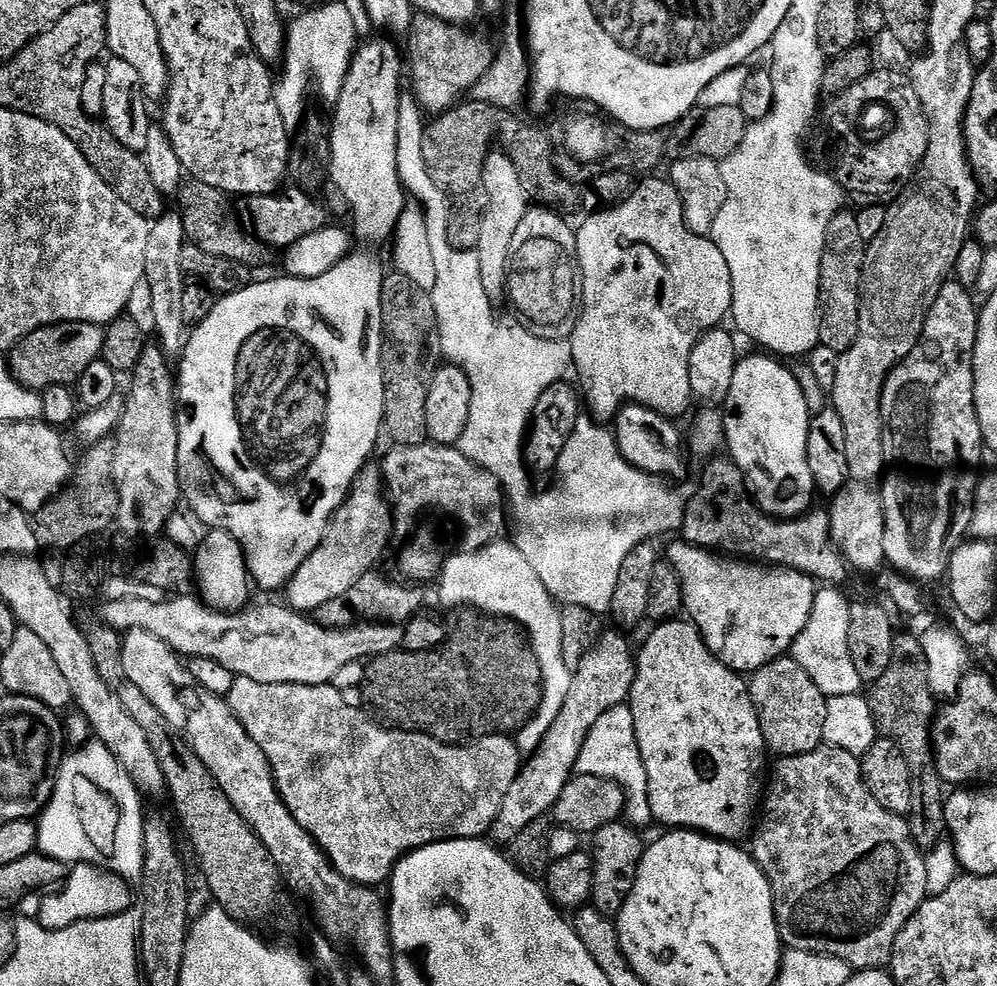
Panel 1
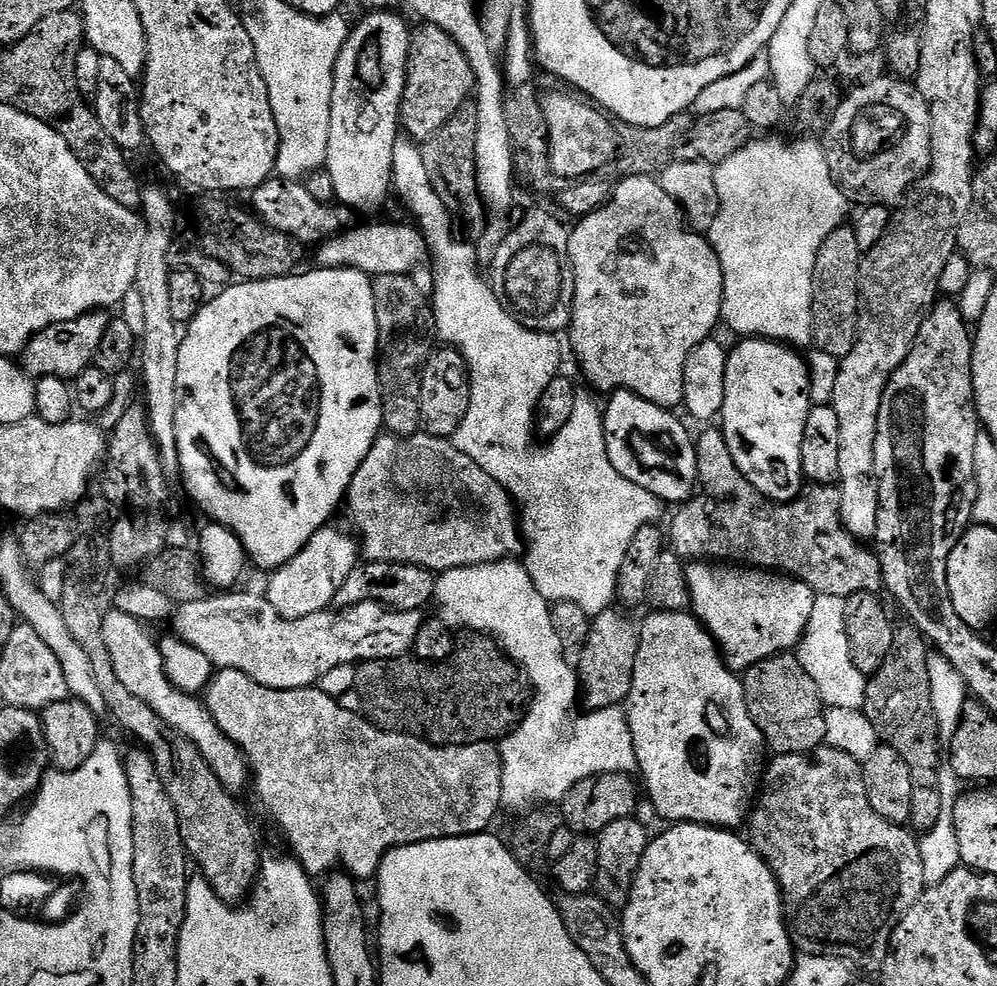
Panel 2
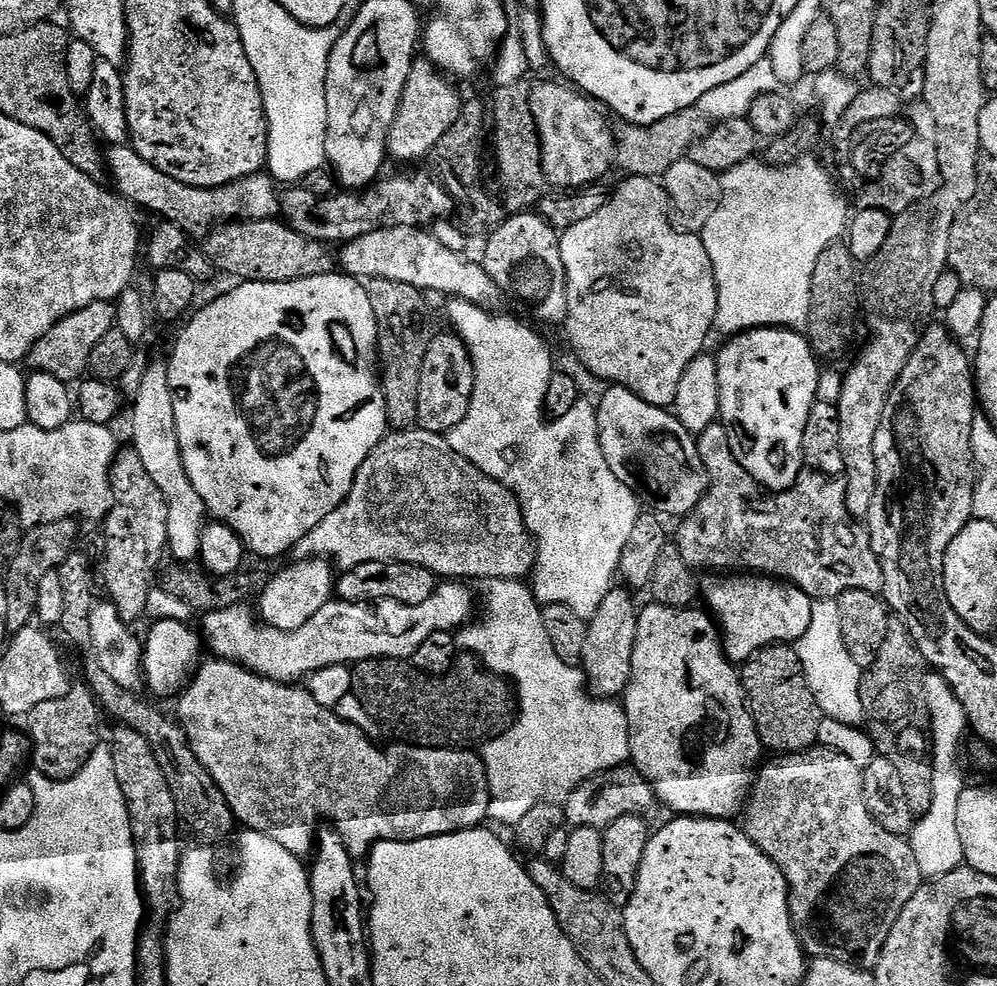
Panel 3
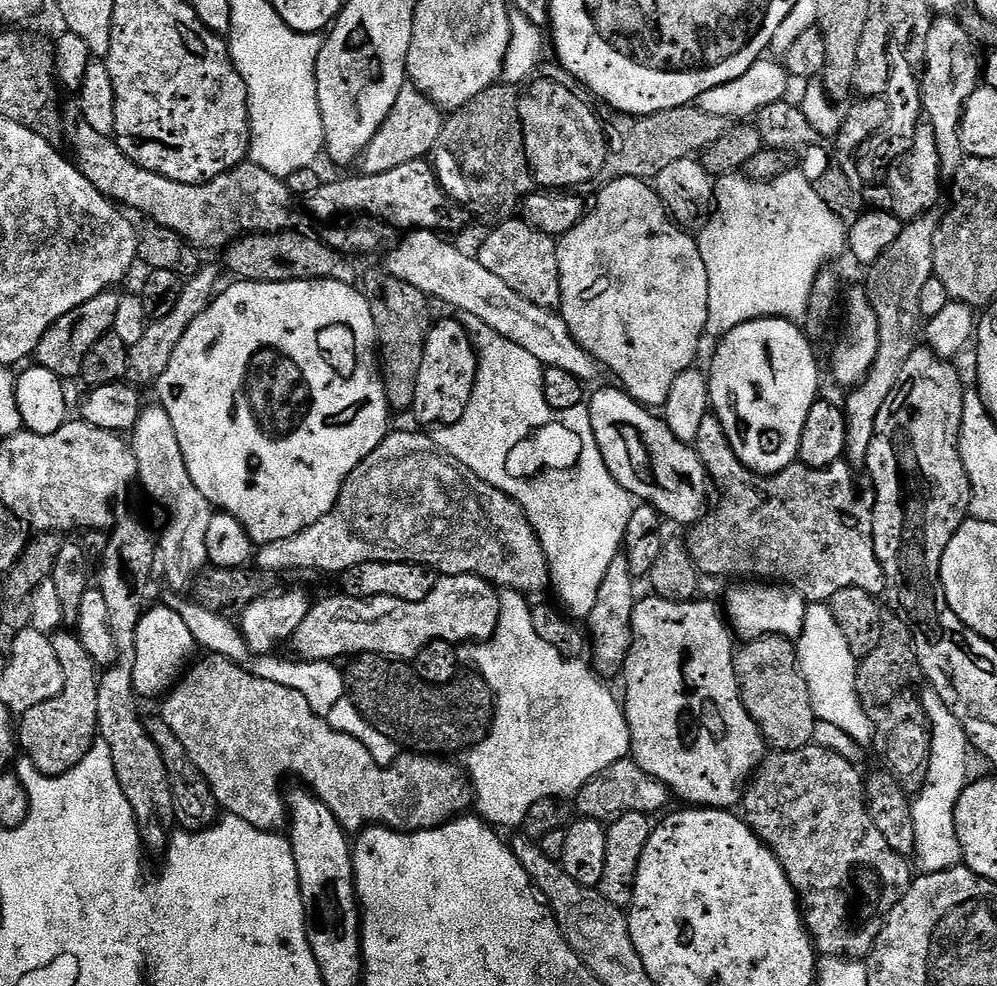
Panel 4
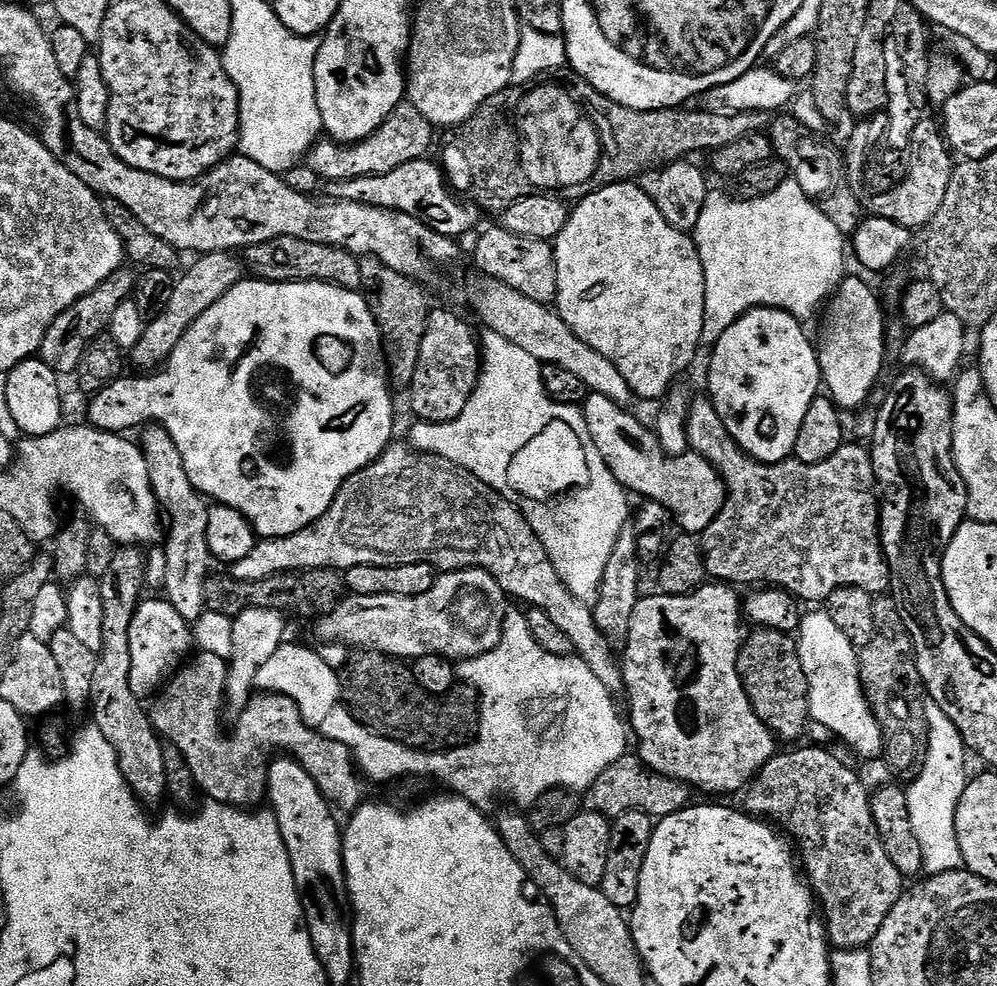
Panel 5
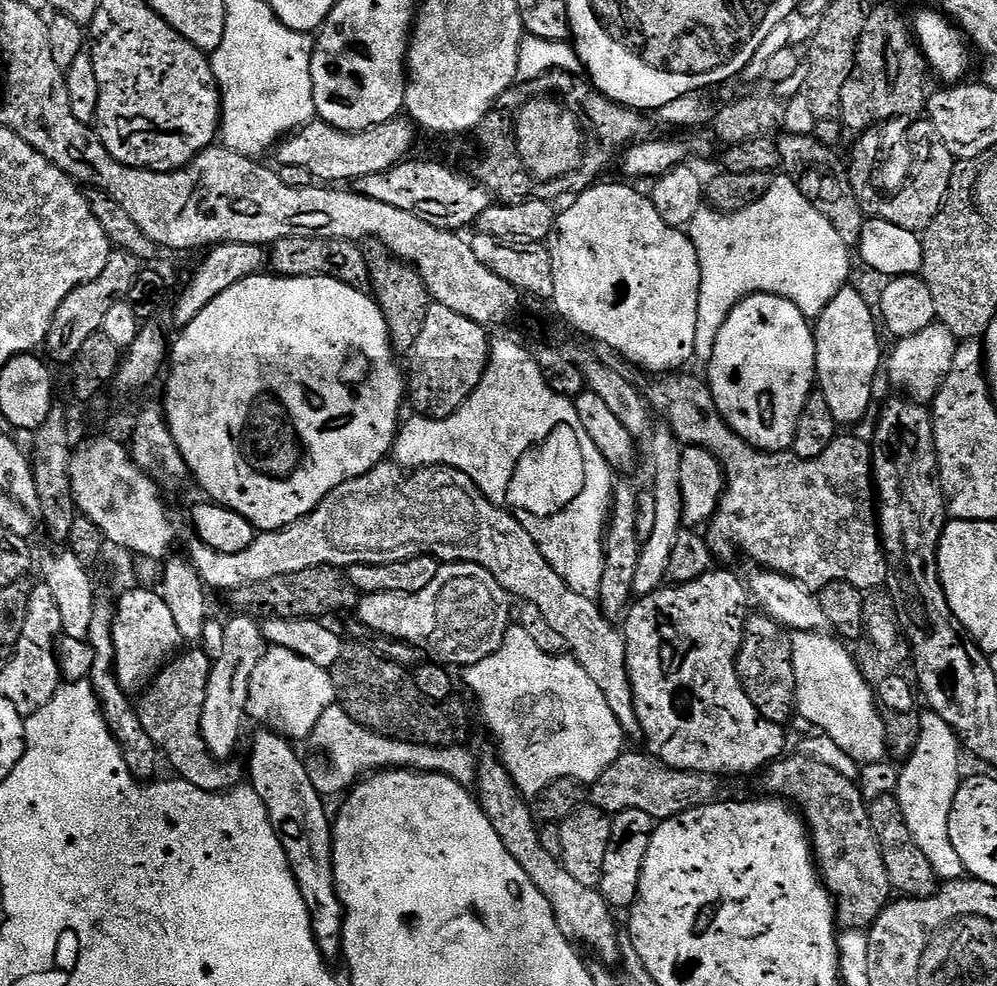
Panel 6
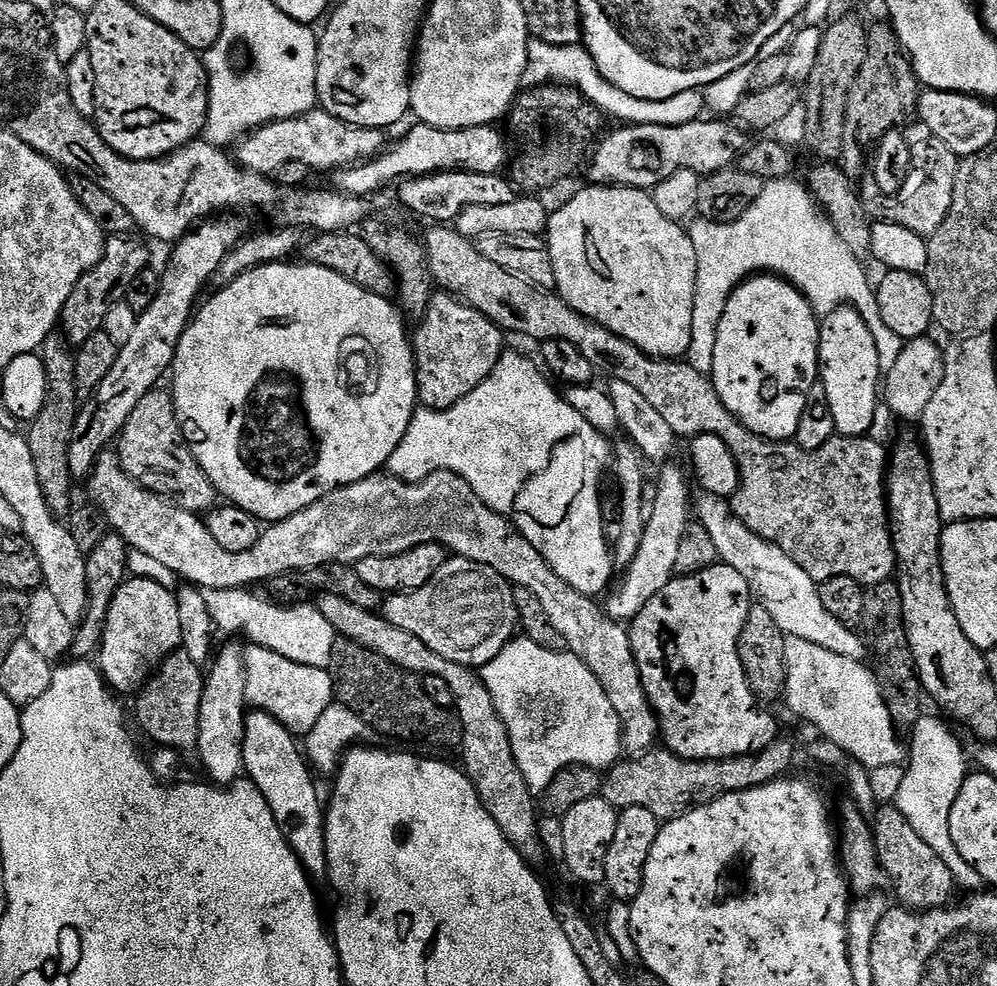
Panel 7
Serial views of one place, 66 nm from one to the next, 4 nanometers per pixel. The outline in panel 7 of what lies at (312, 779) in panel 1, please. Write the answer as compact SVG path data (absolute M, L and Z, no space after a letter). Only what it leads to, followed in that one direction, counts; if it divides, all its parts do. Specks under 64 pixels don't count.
M177 650L167 656L159 668L140 689L136 700L136 720L140 728L160 748L171 748L181 753L192 752L200 735L198 714L204 693L205 675L201 665L196 664L188 654Z

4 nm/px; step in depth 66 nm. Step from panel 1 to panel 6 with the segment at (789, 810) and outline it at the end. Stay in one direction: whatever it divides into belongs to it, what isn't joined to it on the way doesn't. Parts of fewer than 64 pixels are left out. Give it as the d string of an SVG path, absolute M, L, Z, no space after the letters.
M791 754L785 755L779 760L773 760L767 768L763 769L762 777L764 776L764 788L769 797L783 798L785 801L791 802L798 809L809 833L810 843L814 853L814 859L817 869L820 873L821 880L824 881L824 887L828 889L830 895L832 895L832 903L836 905L836 918L839 927L844 930L867 930L872 927L874 921L876 921L882 914L882 910L888 907L890 901L894 896L894 889L890 882L890 874L886 874L886 862L882 862L882 850L880 849L880 843L878 838L874 834L874 826L870 822L870 814L868 813L869 801L864 799L864 796L860 790L859 783L855 779L852 780L844 772L839 772L836 768L831 768L828 764L823 764L820 760L815 760L812 756L791 756Z

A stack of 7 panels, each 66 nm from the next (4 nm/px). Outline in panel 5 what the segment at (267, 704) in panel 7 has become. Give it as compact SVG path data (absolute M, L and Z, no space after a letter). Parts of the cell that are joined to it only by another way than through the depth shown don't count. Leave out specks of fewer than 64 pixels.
M285 642L274 652L256 675L256 688L266 694L291 698L303 716L303 720L318 728L331 710L341 703L342 681L339 671L328 666L321 653L315 649Z

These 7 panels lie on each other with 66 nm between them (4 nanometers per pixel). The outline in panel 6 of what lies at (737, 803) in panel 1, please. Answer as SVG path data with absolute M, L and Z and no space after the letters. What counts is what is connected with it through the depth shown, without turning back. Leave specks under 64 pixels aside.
M713 570L694 582L661 586L649 596L639 597L628 611L622 635L640 730L643 739L648 739L647 751L666 766L725 778L743 772L759 773L785 755L785 725L770 722L756 709L736 673L744 621L750 615L748 600L750 604L745 581L743 584L732 572Z

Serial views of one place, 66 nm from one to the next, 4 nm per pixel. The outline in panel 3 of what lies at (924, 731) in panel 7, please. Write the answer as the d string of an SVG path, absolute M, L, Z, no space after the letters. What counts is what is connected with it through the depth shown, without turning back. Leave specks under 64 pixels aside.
M932 670L924 677L926 686L926 702L930 710L932 719L932 765L934 774L931 776L934 786L934 798L930 802L930 810L926 810L924 816L917 819L911 833L910 843L914 850L914 858L918 861L918 870L925 881L936 880L942 874L950 874L950 870L958 870L964 864L964 851L962 850L962 838L958 838L958 798L962 798L966 781L964 781L964 772L960 769L960 739L964 736L964 731L969 731L970 725L968 715L958 702L954 690L942 678L939 672Z

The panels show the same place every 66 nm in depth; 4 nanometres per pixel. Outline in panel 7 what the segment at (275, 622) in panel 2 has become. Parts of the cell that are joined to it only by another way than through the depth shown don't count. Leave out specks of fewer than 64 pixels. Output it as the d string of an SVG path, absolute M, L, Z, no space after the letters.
M461 556L448 559L442 570L438 570L438 574L426 582L426 586L413 592L389 595L383 601L382 615L389 624L398 626L398 630L406 630L406 634L414 634L418 642L426 642L434 654L473 670L489 664L513 639L518 628L516 598L508 581L502 579L490 566L470 562Z

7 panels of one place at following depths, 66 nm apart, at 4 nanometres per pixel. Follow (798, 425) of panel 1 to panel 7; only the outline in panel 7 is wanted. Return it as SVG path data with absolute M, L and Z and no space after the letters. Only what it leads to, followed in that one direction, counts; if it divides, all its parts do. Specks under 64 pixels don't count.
M756 274L733 290L726 302L714 342L714 366L710 373L718 398L754 434L767 440L788 442L798 430L798 418L806 410L810 390L817 387L820 359L820 320L808 300L793 284L775 274Z

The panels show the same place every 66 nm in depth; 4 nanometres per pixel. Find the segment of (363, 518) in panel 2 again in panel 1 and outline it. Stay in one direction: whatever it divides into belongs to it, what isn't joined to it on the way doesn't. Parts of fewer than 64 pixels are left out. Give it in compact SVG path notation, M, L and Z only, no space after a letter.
M425 442L418 446L392 446L384 456L382 475L388 503L392 505L392 523L397 537L411 537L417 527L416 519L428 512L445 512L460 523L460 536L464 539L463 547L468 550L485 548L488 544L497 543L504 532L506 520L506 497L504 489L485 468L480 468L470 458L460 452L459 447L446 444Z

